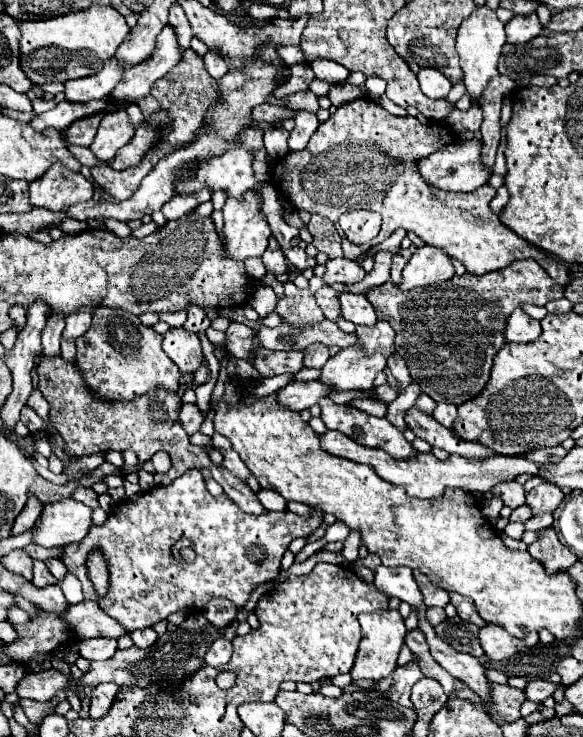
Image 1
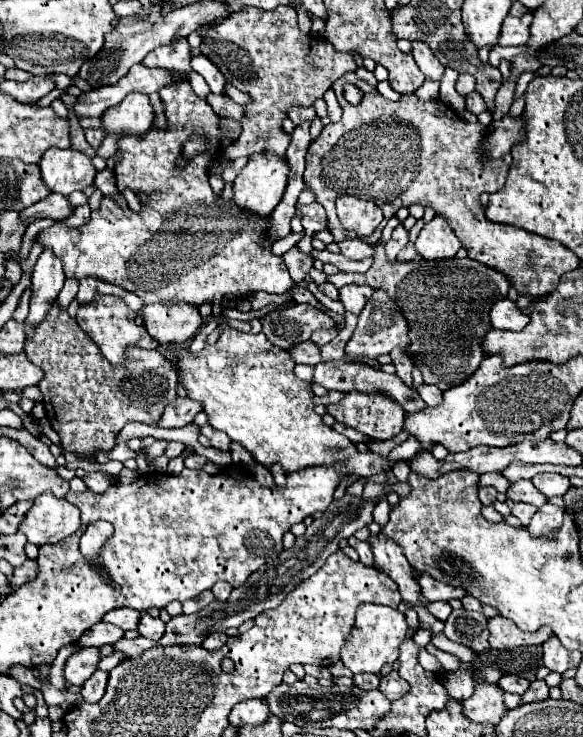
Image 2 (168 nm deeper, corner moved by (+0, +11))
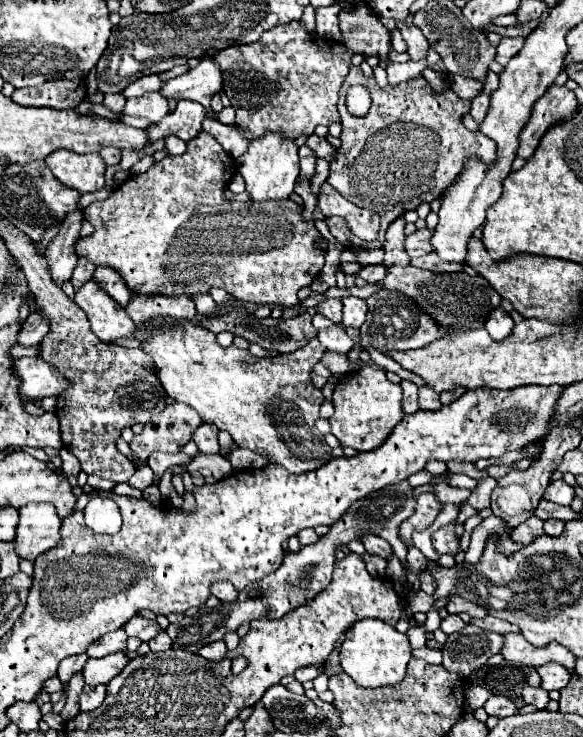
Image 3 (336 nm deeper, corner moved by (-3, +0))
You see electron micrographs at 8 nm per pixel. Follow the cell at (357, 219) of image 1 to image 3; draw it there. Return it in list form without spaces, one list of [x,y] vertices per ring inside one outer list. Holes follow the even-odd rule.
[[[201,132],[195,140],[187,142],[183,156],[167,156],[149,172],[131,176],[107,200],[93,202],[87,208],[87,220],[95,226],[95,234],[77,242],[77,254],[91,260],[95,266],[107,264],[115,268],[127,282],[131,292],[163,294],[163,296],[195,296],[211,288],[223,288],[233,298],[253,304],[279,304],[285,308],[297,306],[297,290],[311,286],[315,276],[325,266],[325,250],[321,248],[321,234],[315,228],[317,220],[339,216],[347,220],[352,234],[372,242],[379,232],[379,216],[373,210],[359,208],[335,192],[331,184],[323,184],[317,196],[313,218],[305,220],[303,208],[293,200],[267,200],[267,202],[237,202],[225,196],[225,188],[233,176],[237,162],[229,156],[219,142]]]

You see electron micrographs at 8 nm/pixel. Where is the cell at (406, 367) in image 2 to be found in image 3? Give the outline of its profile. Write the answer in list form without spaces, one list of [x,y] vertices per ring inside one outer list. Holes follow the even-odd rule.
[[[403,380],[401,382],[401,388],[403,388],[403,400],[401,400],[401,406],[403,406],[403,414],[413,414],[419,410],[419,404],[417,404],[417,386],[413,382],[407,382]]]

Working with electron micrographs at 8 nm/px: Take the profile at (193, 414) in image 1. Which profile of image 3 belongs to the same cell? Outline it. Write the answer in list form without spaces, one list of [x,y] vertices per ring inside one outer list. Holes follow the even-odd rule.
[[[167,404],[165,410],[145,424],[143,432],[129,442],[133,460],[147,464],[153,452],[179,452],[189,440],[193,430],[201,424],[197,412],[185,404]]]

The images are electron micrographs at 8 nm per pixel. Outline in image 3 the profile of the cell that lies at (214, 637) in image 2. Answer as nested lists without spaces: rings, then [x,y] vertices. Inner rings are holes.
[[[219,640],[219,642],[213,642],[213,644],[207,644],[199,650],[199,656],[203,656],[205,660],[211,660],[211,662],[219,662],[223,660],[227,654],[227,648],[225,648],[225,642]]]

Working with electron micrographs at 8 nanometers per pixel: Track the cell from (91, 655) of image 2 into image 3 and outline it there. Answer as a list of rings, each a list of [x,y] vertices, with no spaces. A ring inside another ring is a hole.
[[[115,652],[105,658],[89,658],[83,668],[85,682],[89,686],[107,684],[113,676],[117,676],[125,668],[127,662],[129,662],[129,656],[125,652]]]

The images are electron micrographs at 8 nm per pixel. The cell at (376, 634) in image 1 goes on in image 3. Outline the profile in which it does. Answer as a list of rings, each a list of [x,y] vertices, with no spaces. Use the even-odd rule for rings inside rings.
[[[359,620],[347,630],[347,638],[341,646],[341,666],[343,670],[365,688],[377,686],[393,686],[405,678],[405,668],[411,658],[411,646],[407,636],[397,632],[393,626],[381,620]]]

